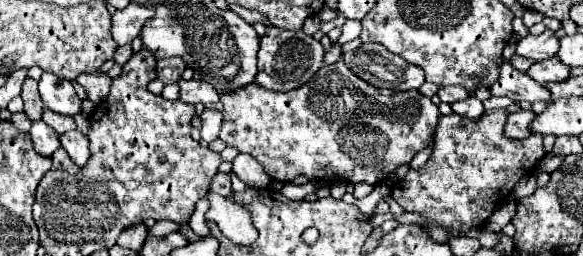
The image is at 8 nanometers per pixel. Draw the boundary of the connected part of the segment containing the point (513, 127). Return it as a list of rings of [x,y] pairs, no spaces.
[[[520,110],[516,114],[510,114],[508,122],[506,122],[506,134],[508,138],[526,138],[532,134],[530,124],[536,118],[536,114],[532,110]]]

